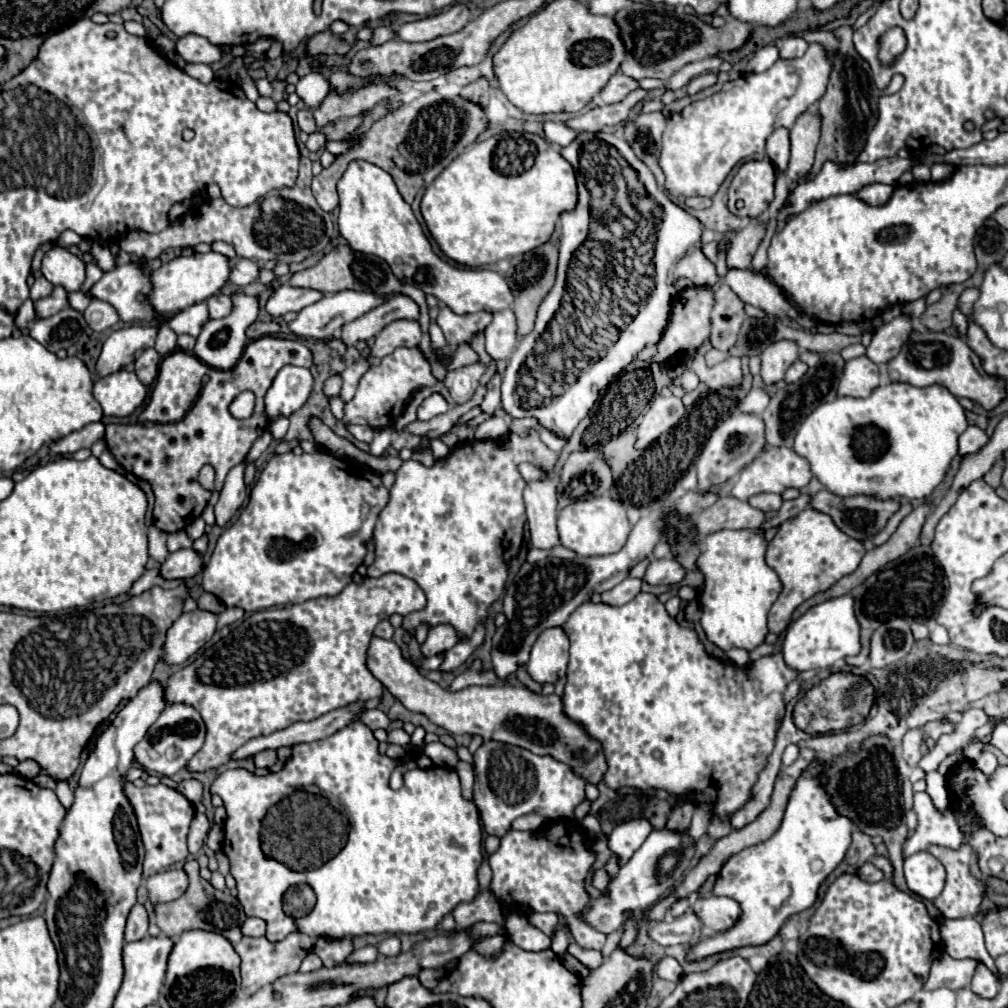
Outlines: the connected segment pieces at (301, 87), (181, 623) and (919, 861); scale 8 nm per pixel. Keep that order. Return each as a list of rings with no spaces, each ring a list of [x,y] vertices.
[[[314,70],[314,72],[308,72],[306,76],[302,76],[295,87],[295,93],[300,96],[300,100],[310,110],[320,108],[322,100],[330,92],[330,82],[328,82],[328,78],[320,70]]]
[[[206,610],[184,612],[166,632],[162,646],[162,660],[166,664],[184,664],[198,652],[216,630],[216,614]]]
[[[918,852],[904,860],[904,876],[914,894],[924,900],[934,900],[944,888],[946,870],[930,852]]]

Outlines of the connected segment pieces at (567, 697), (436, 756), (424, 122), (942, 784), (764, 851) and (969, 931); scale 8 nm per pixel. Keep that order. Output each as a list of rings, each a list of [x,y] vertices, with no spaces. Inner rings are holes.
[[[640,592],[634,600],[630,600],[624,606],[608,606],[608,604],[582,604],[572,612],[572,616],[566,620],[562,626],[568,640],[570,640],[570,662],[568,662],[568,672],[566,672],[566,686],[562,694],[562,710],[564,714],[580,724],[580,728],[594,740],[602,744],[604,756],[608,770],[604,774],[604,782],[608,788],[622,788],[622,786],[632,786],[632,788],[656,788],[656,790],[666,790],[672,798],[686,798],[686,802],[692,804],[710,804],[712,818],[726,818],[730,820],[734,812],[738,812],[750,798],[752,798],[752,788],[758,780],[760,770],[766,766],[768,756],[772,754],[776,732],[780,728],[780,722],[786,712],[786,702],[784,702],[784,690],[786,686],[798,676],[796,670],[788,668],[782,652],[774,650],[768,656],[762,656],[758,660],[748,662],[746,666],[734,666],[728,662],[722,662],[718,658],[712,658],[706,654],[704,644],[700,642],[698,634],[694,630],[682,628],[664,608],[664,604],[658,600],[654,594]]]
[[[432,742],[432,744],[426,744],[426,748],[423,750],[423,754],[426,754],[436,766],[444,766],[444,768],[454,768],[458,764],[458,756],[456,756],[456,750],[444,746],[442,742]]]
[[[436,92],[420,94],[414,102],[402,104],[398,110],[374,122],[372,128],[364,134],[364,138],[358,138],[346,154],[336,156],[334,162],[314,178],[312,194],[324,212],[332,212],[338,206],[336,182],[354,158],[362,158],[384,168],[396,180],[402,198],[408,204],[412,204],[416,196],[416,176],[422,176],[428,168],[432,168],[438,162],[446,162],[448,166],[458,154],[464,152],[466,146],[470,146],[476,140],[476,136],[480,136],[486,130],[486,126],[488,120],[484,108],[468,102],[466,98],[456,96],[450,102],[442,102],[436,98]]]
[[[926,772],[926,792],[932,796],[936,808],[946,808],[948,806],[948,788],[946,788],[946,778],[940,772]]]
[[[812,764],[812,768],[800,776],[800,784],[792,790],[782,826],[772,838],[744,848],[744,852],[738,852],[724,864],[712,892],[736,900],[742,914],[732,928],[702,936],[692,948],[688,948],[686,960],[704,960],[744,946],[762,946],[780,932],[792,914],[814,906],[820,884],[844,860],[852,834],[852,822],[844,820],[844,816],[830,820],[830,806],[826,808],[828,796],[824,796],[824,788],[820,788],[822,770],[820,764]]]
[[[958,918],[958,920],[942,920],[940,924],[940,938],[944,944],[944,950],[952,958],[976,958],[986,960],[984,964],[994,972],[994,976],[1000,982],[1000,972],[994,966],[992,956],[984,948],[984,934],[974,918]]]

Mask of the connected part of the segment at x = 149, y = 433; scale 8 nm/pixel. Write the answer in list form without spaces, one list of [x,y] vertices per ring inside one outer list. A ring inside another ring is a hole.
[[[262,336],[246,344],[242,358],[230,370],[208,368],[208,382],[202,386],[196,402],[188,410],[188,414],[170,424],[108,424],[106,426],[106,446],[116,458],[116,462],[132,472],[140,480],[148,480],[152,484],[156,504],[152,510],[154,526],[162,532],[178,532],[196,520],[208,498],[210,490],[202,488],[198,482],[198,472],[202,466],[210,464],[216,472],[214,490],[220,490],[224,484],[224,476],[228,470],[240,460],[246,458],[252,442],[268,430],[270,418],[264,412],[264,394],[272,386],[274,376],[286,364],[294,364],[310,368],[313,364],[313,354],[300,340],[284,340],[274,336]],[[244,390],[256,394],[256,412],[248,420],[236,420],[228,412],[228,404]]]

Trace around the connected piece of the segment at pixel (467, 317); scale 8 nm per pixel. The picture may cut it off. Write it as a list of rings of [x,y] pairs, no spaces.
[[[442,306],[438,312],[438,326],[444,332],[446,346],[434,350],[434,356],[438,362],[450,362],[454,358],[454,352],[460,344],[468,344],[470,338],[478,332],[482,332],[492,322],[490,312],[476,312],[476,314],[454,314],[448,306]]]

